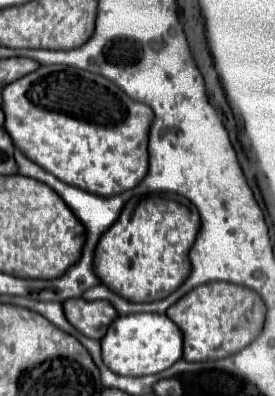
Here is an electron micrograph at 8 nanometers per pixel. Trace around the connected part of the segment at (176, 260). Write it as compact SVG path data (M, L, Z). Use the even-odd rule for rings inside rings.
M177 193L133 197L113 227L103 233L95 251L95 273L103 285L129 301L159 301L189 277L189 249L195 243L199 227L201 219L197 209Z

